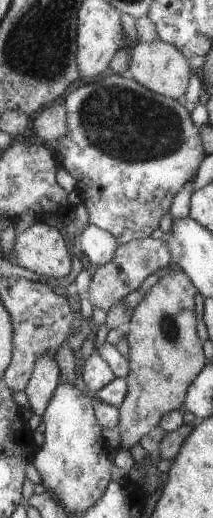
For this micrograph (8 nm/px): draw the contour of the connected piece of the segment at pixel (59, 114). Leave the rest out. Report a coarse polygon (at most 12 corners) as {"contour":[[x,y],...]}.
{"contour":[[52,104],[30,122],[53,145],[67,131],[66,109]]}

